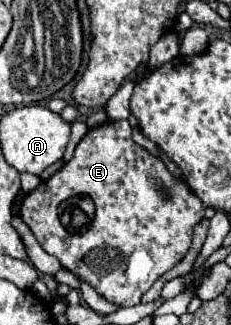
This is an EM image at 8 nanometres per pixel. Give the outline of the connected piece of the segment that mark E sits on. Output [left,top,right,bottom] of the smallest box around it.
[20,120,204,306]

